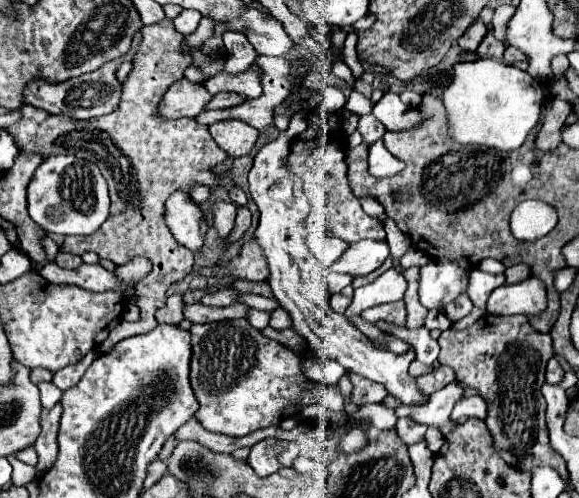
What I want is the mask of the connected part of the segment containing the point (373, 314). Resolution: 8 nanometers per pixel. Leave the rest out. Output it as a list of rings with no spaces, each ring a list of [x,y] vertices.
[[[395,301],[395,303],[385,303],[385,305],[377,305],[373,309],[365,309],[363,311],[363,319],[369,323],[375,323],[379,319],[385,319],[387,323],[393,323],[397,327],[405,325],[405,303],[403,301]]]

